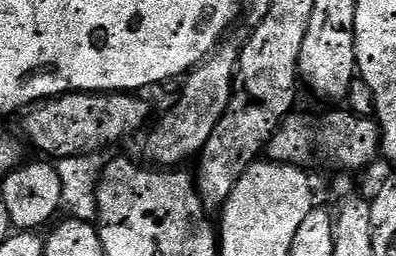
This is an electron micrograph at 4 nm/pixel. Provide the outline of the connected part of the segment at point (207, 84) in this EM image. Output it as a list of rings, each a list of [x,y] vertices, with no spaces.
[[[229,36],[221,45],[202,60],[194,70],[184,75],[185,87],[181,90],[181,102],[177,102],[157,122],[157,127],[145,142],[146,163],[157,168],[177,168],[185,161],[196,159],[202,148],[211,140],[215,124],[227,112],[233,99],[233,87],[237,76],[237,61],[241,59],[242,39]]]

